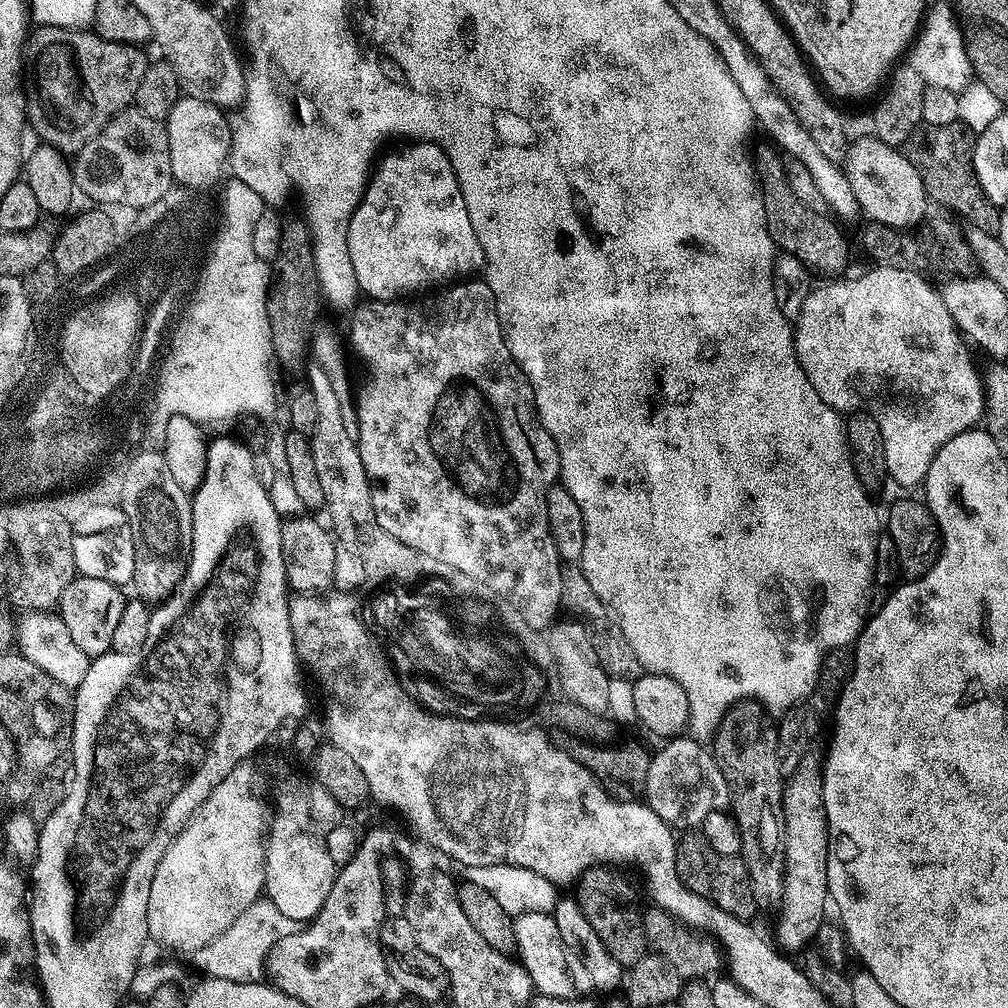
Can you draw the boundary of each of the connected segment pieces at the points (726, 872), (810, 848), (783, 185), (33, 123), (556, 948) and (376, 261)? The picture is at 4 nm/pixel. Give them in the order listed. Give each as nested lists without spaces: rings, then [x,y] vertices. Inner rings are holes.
[[[688,830],[679,837],[676,846],[676,869],[684,885],[694,890],[694,894],[706,898],[711,904],[717,904],[738,919],[751,921],[752,915],[758,912],[744,861],[739,856],[718,854],[718,850],[714,850],[714,846],[706,842],[703,831]]]
[[[805,756],[794,774],[787,777],[784,786],[784,889],[778,901],[780,917],[776,920],[775,943],[788,954],[815,941],[817,930],[826,920],[824,907],[830,904],[824,773],[821,761],[816,761],[814,756]]]
[[[771,147],[768,148],[762,149],[757,156],[755,153],[754,167],[760,179],[760,193],[766,206],[766,222],[773,245],[797,256],[813,274],[821,272],[824,278],[836,278],[847,273],[844,271],[848,268],[848,240],[840,233],[841,225],[835,219],[827,220],[824,212],[815,212],[804,205],[788,182],[785,163],[780,162]]]
[[[37,27],[26,41],[26,60],[36,79],[26,100],[26,120],[31,131],[33,128],[41,141],[54,145],[60,152],[80,152],[82,146],[86,146],[86,142],[90,142],[90,138],[94,138],[113,116],[125,111],[135,101],[138,82],[142,82],[144,71],[150,63],[149,57],[144,57],[144,50],[134,44],[115,44],[103,40],[91,30]]]
[[[531,912],[515,917],[514,938],[518,963],[532,979],[533,989],[539,995],[554,997],[554,999],[575,1000],[585,997],[591,991],[589,975],[585,972],[582,962],[570,954],[564,946],[552,914]]]
[[[412,142],[404,147],[408,148],[394,153],[393,156],[386,157],[381,166],[379,163],[379,166],[369,179],[367,188],[364,190],[364,197],[361,198],[360,204],[354,210],[354,214],[348,223],[350,266],[354,270],[357,289],[369,300],[408,298],[413,294],[420,294],[425,290],[432,290],[437,286],[444,286],[449,282],[456,282],[461,278],[471,277],[473,274],[479,273],[485,265],[482,246],[478,242],[478,234],[474,234],[474,222],[470,222],[470,210],[466,210],[466,198],[462,198],[462,190],[458,186],[458,178],[454,174],[454,166],[450,166],[450,158],[446,158],[444,151],[431,142]]]

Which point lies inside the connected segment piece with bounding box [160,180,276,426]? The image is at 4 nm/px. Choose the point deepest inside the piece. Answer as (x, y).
(221, 369)

